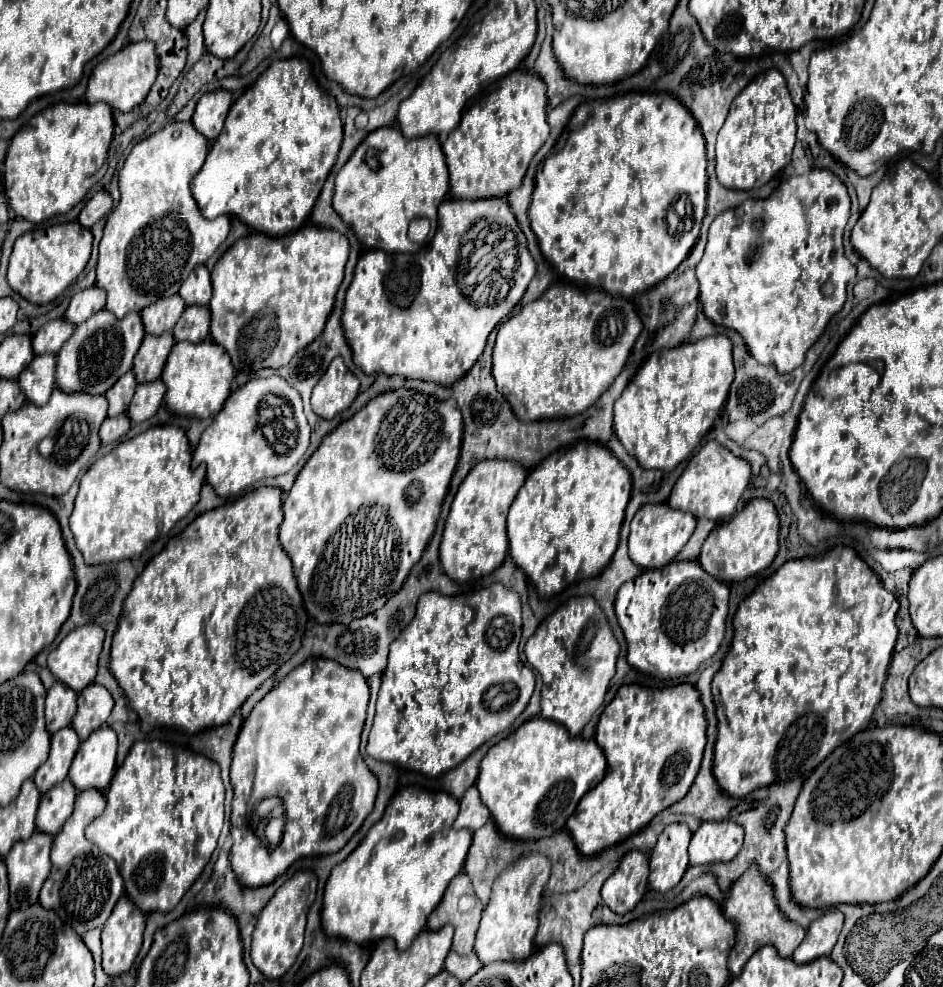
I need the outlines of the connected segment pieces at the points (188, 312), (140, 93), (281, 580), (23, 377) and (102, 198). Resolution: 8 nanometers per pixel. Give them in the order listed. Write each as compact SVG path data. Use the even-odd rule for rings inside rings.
M188 306L172 330L174 340L202 342L210 334L210 310L206 306Z
M148 40L130 42L120 52L108 56L92 70L88 88L86 88L86 100L88 100L88 104L106 102L114 110L130 112L132 108L136 108L138 104L144 102L144 98L148 96L148 92L156 80L156 74L158 74L158 56L154 52L154 42L148 42Z
M260 486L258 490L244 494L236 502L230 502L200 514L190 526L173 537L168 542L168 546L158 556L154 556L146 564L144 572L136 578L134 588L130 590L124 602L122 618L118 618L118 628L114 632L114 640L110 648L110 672L114 674L114 678L118 678L118 684L122 686L130 702L130 708L140 716L140 726L144 732L150 732L156 726L176 726L180 730L196 734L206 728L226 724L232 718L232 714L244 704L244 700L300 648L308 614L302 606L302 596L296 586L292 562L288 554L282 550L278 540L280 524L282 524L282 490L274 486Z
M44 354L36 356L30 366L18 376L18 384L30 402L36 406L44 406L54 390L54 374L56 374L56 356Z
M100 190L96 192L82 208L80 216L78 216L78 222L84 226L84 228L90 228L92 224L96 224L102 216L106 216L112 208L112 198L106 190Z

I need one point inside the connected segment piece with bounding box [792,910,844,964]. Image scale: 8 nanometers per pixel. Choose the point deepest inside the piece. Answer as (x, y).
(820, 938)

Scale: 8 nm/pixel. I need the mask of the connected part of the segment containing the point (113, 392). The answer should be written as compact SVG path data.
M128 372L106 392L108 416L110 418L118 416L118 414L124 414L128 410L128 404L134 396L134 390L136 390L136 380L134 380L134 374Z

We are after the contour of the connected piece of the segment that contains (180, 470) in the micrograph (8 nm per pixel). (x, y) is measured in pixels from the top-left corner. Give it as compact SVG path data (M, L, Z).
M154 426L98 458L80 480L70 530L86 564L134 558L156 538L158 524L172 512L174 524L198 502L204 468L190 468L190 444L178 426Z

